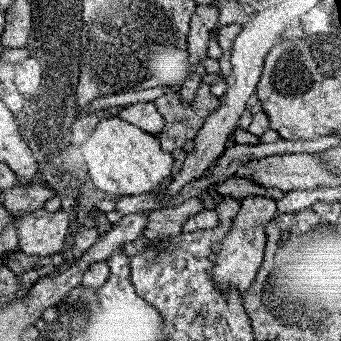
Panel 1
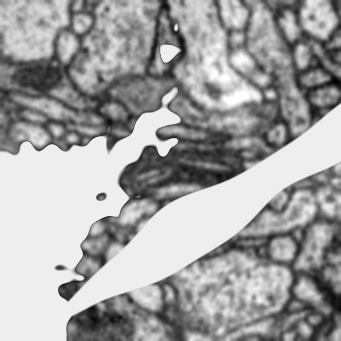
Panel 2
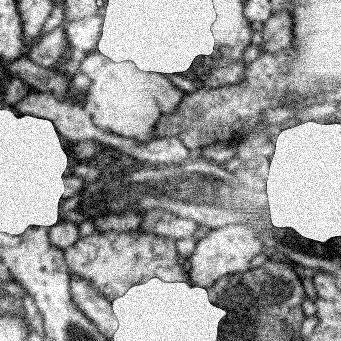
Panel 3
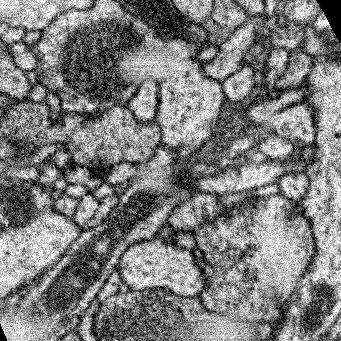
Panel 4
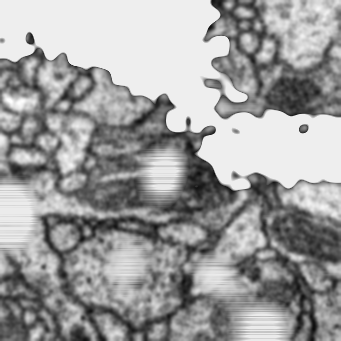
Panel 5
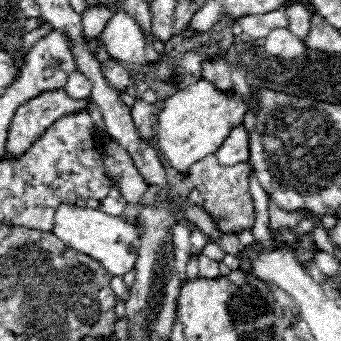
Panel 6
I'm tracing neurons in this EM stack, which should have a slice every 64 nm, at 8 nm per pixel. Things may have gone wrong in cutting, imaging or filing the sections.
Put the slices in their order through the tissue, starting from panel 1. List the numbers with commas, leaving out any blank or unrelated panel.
1, 6, 4, 3, 5, 2

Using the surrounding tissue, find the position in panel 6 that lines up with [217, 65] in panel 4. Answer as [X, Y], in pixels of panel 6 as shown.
[220, 65]

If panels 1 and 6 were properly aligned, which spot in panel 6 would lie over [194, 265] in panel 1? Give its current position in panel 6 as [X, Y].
[74, 181]

